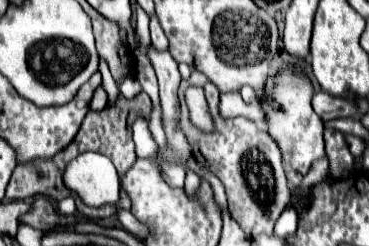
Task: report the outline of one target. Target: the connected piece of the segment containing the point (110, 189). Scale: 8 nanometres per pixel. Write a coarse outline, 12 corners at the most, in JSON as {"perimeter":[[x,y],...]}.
{"perimeter":[[94,151],[72,159],[64,185],[88,207],[116,205],[120,179]]}

